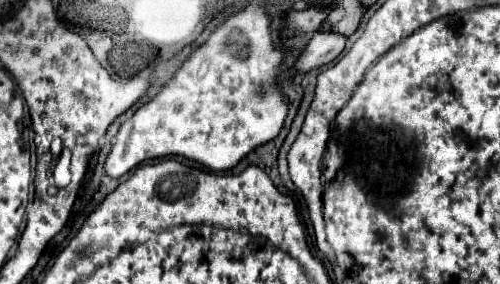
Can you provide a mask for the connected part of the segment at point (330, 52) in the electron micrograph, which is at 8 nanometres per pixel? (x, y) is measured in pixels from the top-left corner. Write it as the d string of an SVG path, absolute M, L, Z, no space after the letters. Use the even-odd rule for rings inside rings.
M335 31L315 33L311 37L307 49L303 51L299 61L295 63L295 71L307 73L307 71L311 71L315 67L331 63L345 49L345 41L347 41L347 37L345 35L337 35Z

